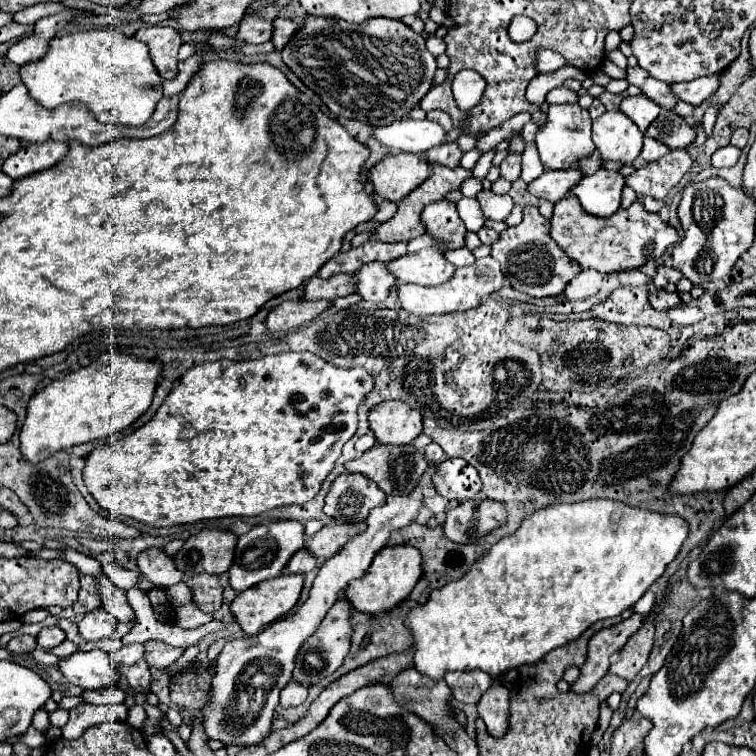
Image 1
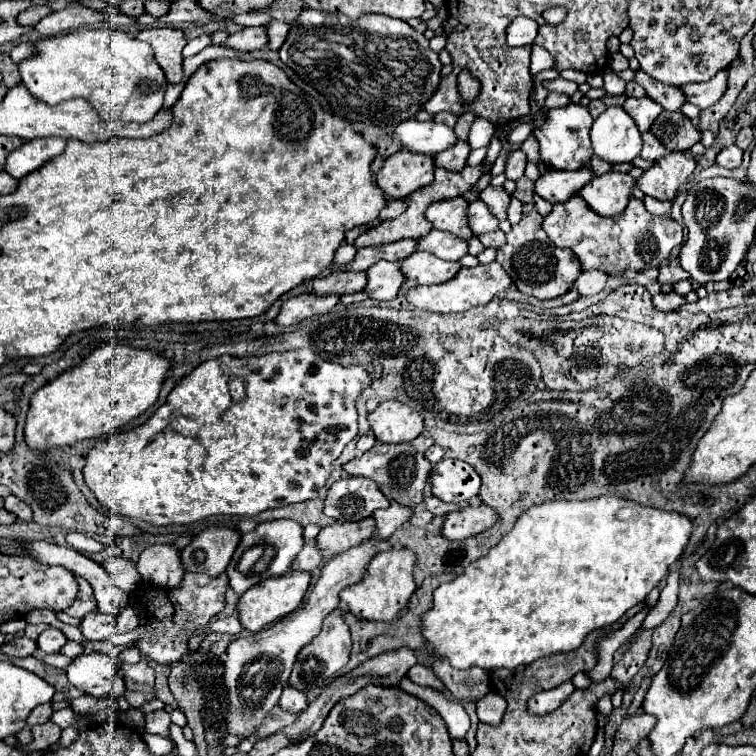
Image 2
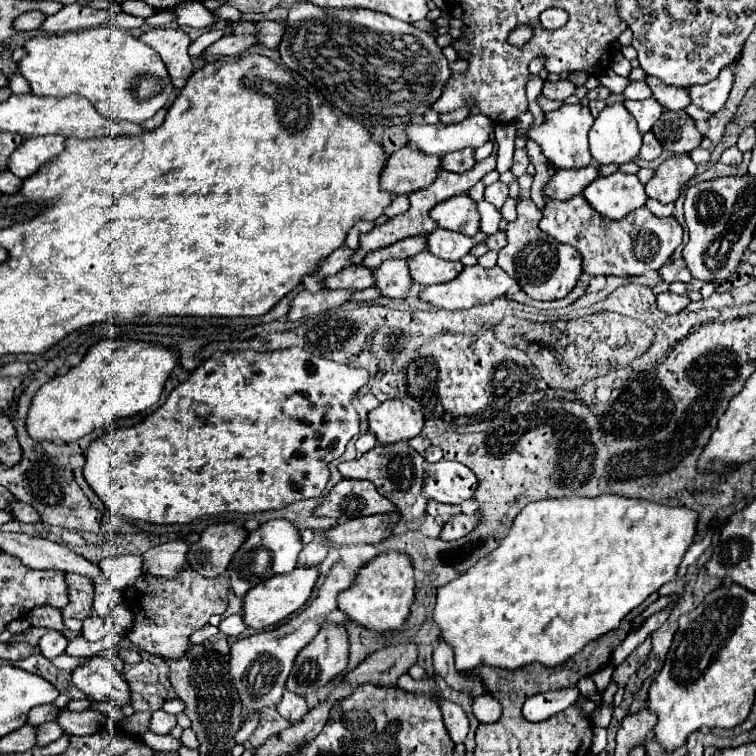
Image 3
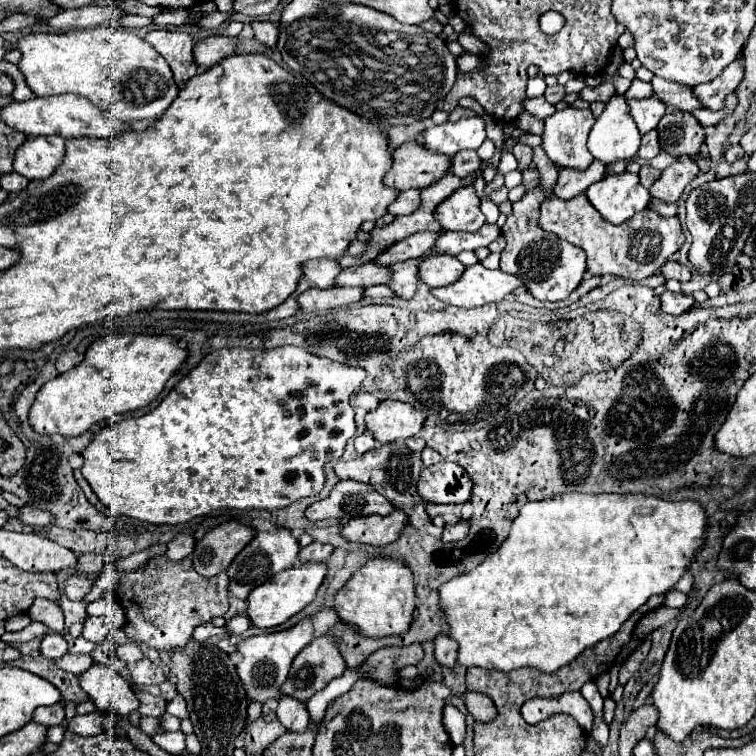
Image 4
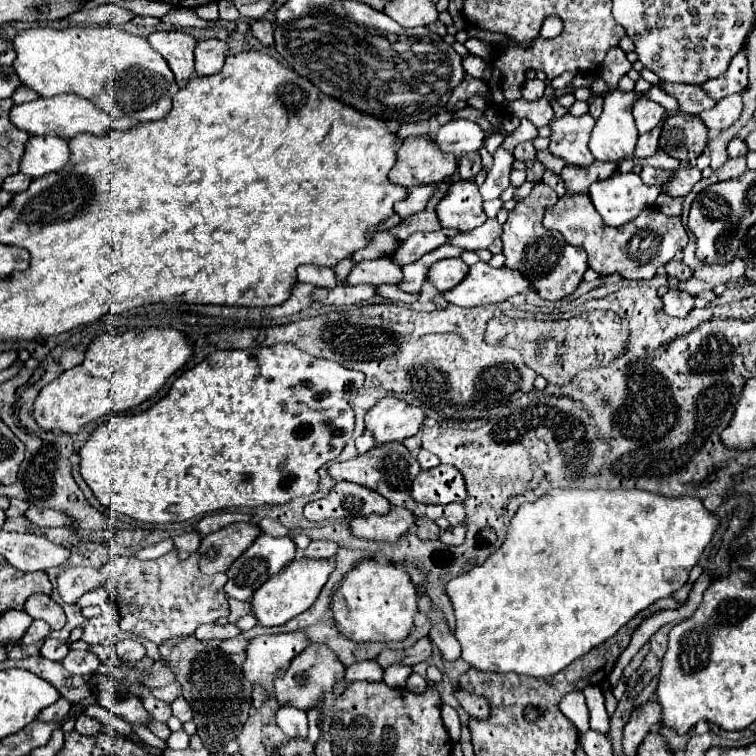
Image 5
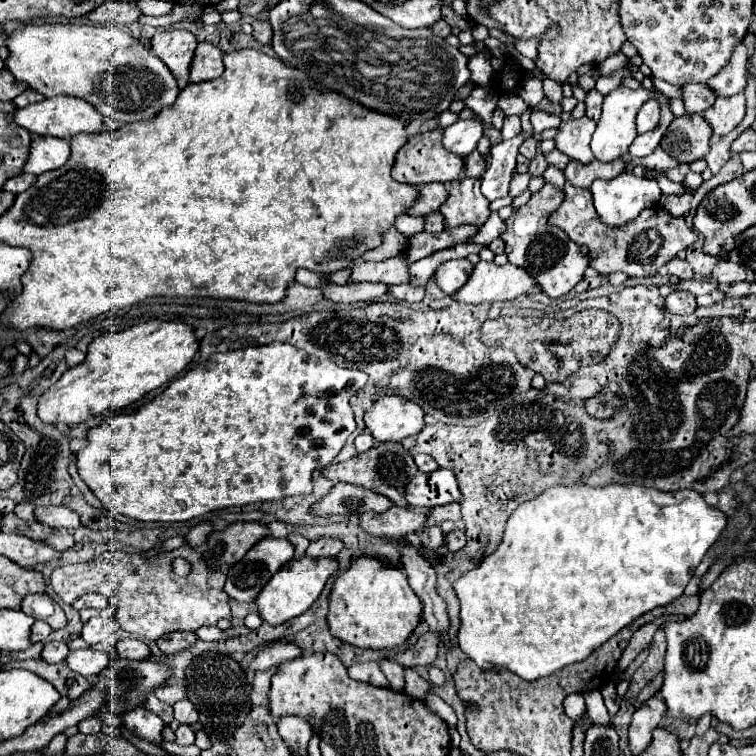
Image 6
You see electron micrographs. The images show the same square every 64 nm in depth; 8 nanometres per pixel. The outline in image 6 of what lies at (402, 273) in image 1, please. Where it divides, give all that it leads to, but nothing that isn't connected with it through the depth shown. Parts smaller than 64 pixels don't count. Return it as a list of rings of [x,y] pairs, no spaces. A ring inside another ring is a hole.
[[[462,258],[462,260],[448,260],[446,264],[438,266],[438,270],[434,272],[432,280],[440,286],[442,292],[452,294],[452,292],[458,292],[466,284],[472,268],[474,266],[466,258]]]

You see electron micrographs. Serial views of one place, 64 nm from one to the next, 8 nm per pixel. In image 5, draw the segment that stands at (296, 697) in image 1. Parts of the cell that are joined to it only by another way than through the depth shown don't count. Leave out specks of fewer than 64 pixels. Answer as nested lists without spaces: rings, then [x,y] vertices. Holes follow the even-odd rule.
[[[292,704],[280,706],[280,708],[276,710],[276,724],[286,732],[288,738],[294,738],[294,736],[306,738],[306,736],[308,736],[306,712],[294,708]]]

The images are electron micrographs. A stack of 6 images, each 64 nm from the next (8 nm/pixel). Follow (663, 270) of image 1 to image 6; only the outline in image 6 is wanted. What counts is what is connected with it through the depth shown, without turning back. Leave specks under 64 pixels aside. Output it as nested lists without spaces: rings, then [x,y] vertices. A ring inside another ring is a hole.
[[[674,258],[674,260],[670,260],[670,262],[666,264],[666,268],[668,268],[668,274],[678,276],[680,280],[690,280],[690,278],[694,276],[692,266],[690,266],[686,260],[682,260],[682,258]]]

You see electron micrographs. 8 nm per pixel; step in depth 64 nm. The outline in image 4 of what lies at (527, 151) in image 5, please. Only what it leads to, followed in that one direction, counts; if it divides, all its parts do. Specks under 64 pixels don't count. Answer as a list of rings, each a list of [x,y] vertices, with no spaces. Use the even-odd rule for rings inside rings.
[[[516,144],[514,146],[514,156],[518,160],[518,172],[528,170],[528,166],[532,162],[532,148],[530,146],[522,146],[522,144]]]

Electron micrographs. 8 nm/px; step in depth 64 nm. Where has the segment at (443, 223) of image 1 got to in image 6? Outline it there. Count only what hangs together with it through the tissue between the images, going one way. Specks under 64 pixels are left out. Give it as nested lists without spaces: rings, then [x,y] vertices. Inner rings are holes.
[[[468,176],[454,180],[454,184],[448,186],[448,198],[438,212],[444,216],[444,224],[450,228],[462,224],[482,226],[490,212],[488,200],[480,192],[480,180]]]

